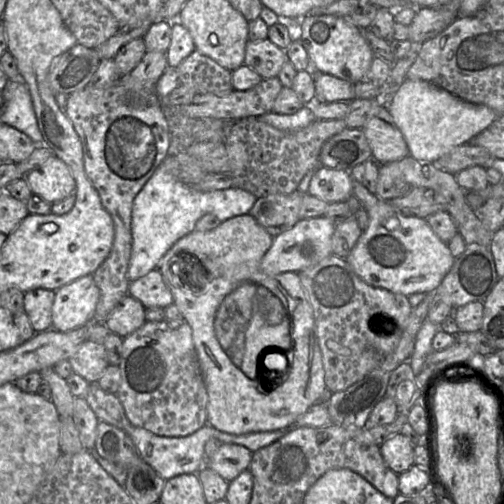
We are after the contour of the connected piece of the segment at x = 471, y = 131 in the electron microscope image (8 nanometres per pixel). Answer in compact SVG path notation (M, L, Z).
M406 79L386 106L404 136L409 155L421 162L439 161L455 147L472 141L499 117L484 104L465 101L437 85L417 79Z

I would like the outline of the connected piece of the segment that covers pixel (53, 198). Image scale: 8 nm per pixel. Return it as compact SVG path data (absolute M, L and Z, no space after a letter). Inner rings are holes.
M56 156L28 172L25 179L32 194L50 204L75 194L76 182L67 164Z

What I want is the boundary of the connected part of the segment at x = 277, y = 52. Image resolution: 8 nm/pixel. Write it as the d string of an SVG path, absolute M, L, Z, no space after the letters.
M268 38L247 42L244 64L255 70L262 79L278 76L285 61L286 51Z

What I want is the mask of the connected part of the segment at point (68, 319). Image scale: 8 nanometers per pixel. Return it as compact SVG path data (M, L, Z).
M92 275L57 289L52 306L52 328L68 332L89 323L93 319L99 295Z

